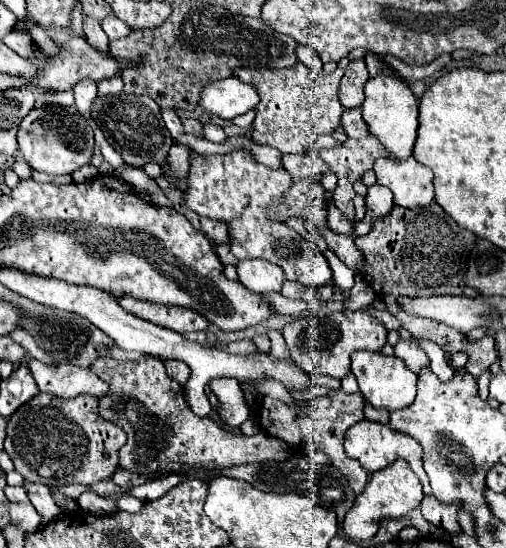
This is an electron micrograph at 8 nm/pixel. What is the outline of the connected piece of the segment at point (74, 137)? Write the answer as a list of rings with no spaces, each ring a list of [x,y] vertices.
[[[58,104],[40,106],[22,120],[18,128],[18,150],[38,172],[72,174],[90,162],[94,150],[94,134],[76,108],[64,108]]]

